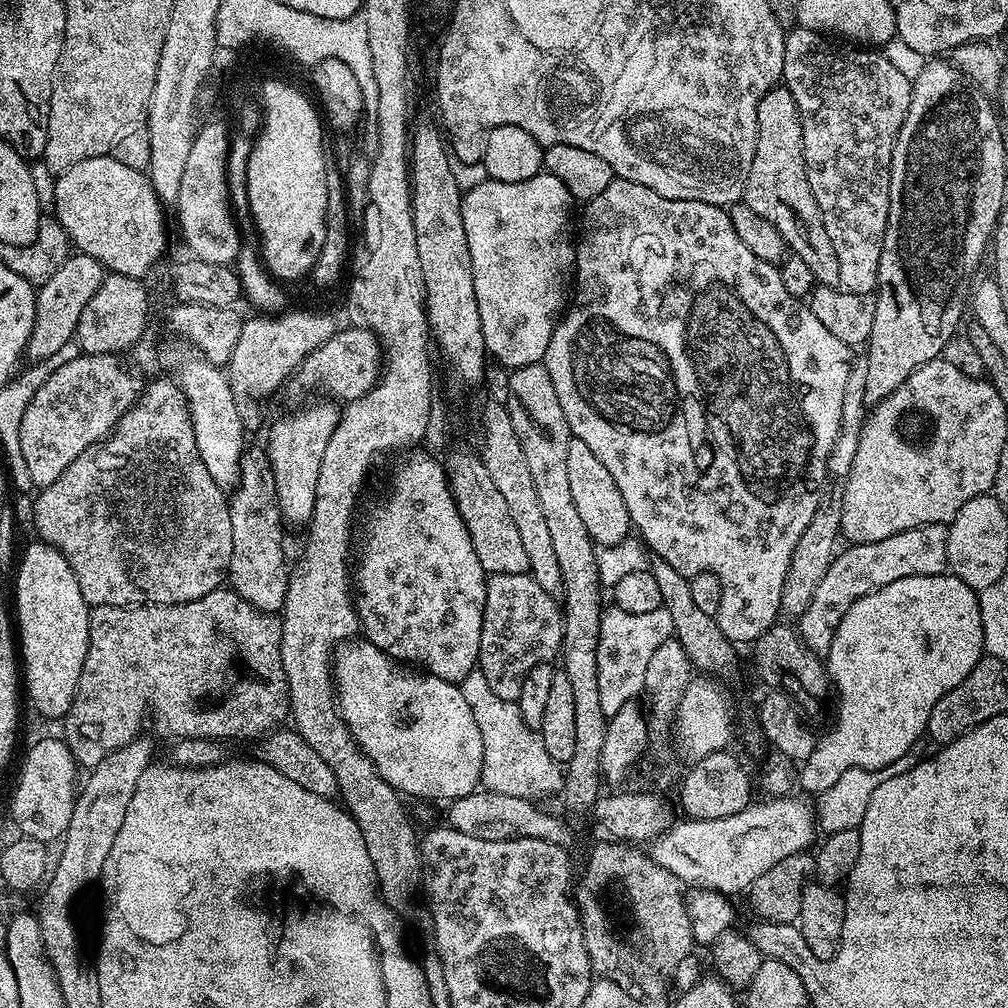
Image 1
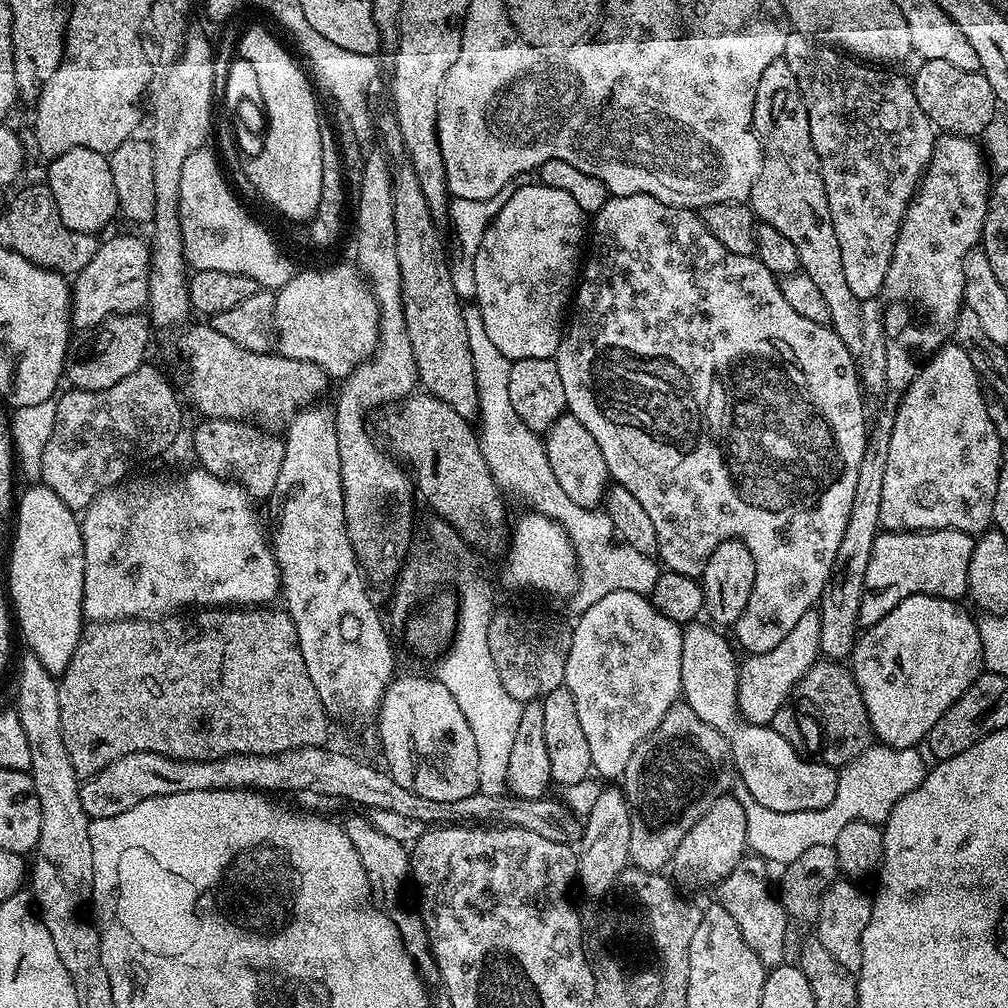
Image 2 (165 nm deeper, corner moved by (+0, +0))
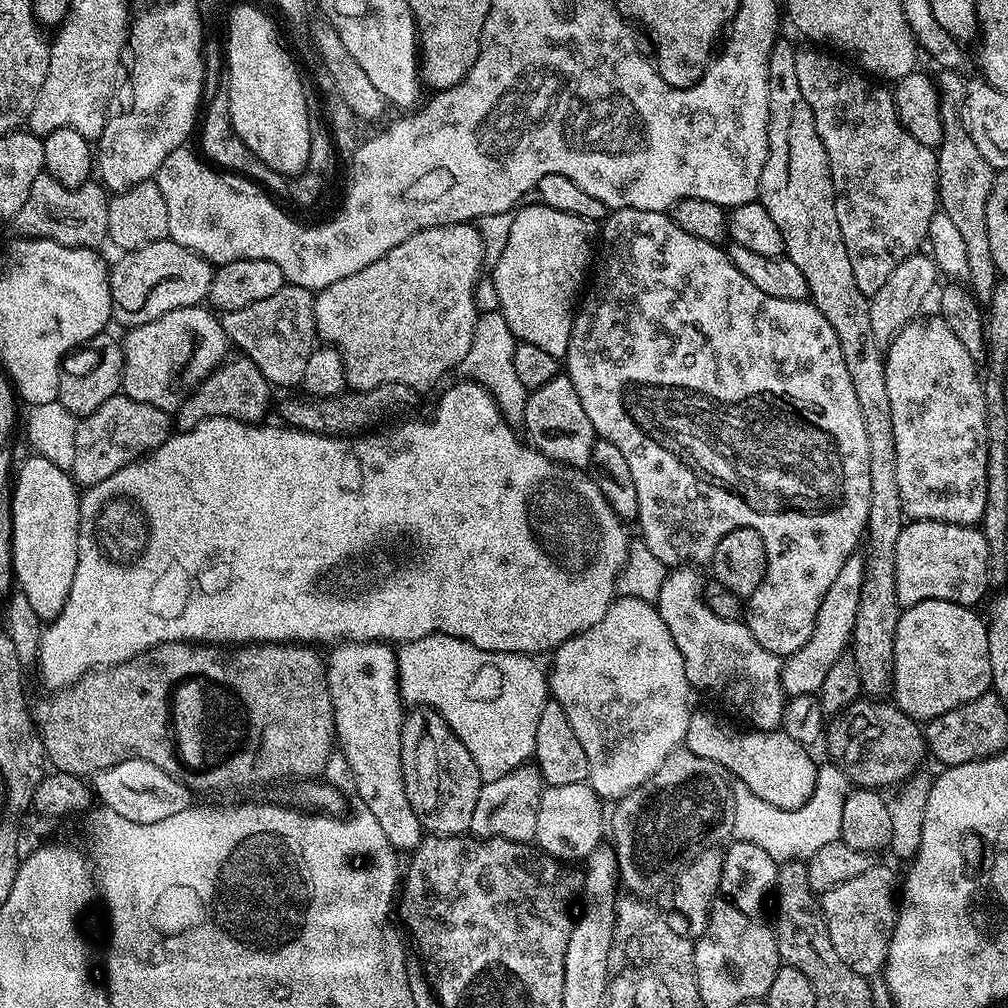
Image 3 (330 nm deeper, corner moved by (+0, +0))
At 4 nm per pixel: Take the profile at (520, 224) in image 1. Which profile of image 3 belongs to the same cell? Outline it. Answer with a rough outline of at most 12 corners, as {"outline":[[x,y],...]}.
{"outline":[[539,202],[492,272],[519,343],[567,357],[595,223]]}

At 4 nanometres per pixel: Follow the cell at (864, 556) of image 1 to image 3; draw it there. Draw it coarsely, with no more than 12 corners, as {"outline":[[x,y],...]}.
{"outline":[[912,520],[898,534],[904,608],[976,606],[990,588],[981,529]]}

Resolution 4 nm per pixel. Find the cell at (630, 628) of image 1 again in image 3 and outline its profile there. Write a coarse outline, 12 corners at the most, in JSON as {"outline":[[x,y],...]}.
{"outline":[[613,599],[547,678],[615,802],[683,745],[686,666],[655,603]]}

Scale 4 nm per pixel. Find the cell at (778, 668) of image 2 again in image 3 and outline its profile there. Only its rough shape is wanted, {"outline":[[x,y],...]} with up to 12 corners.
{"outline":[[852,553],[806,642],[783,661],[785,697],[819,693],[849,651],[863,577]]}

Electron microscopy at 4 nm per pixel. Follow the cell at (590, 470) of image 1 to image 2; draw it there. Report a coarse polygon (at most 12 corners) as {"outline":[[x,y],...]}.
{"outline":[[571,414],[543,437],[558,486],[600,508],[610,477],[590,430]]}

